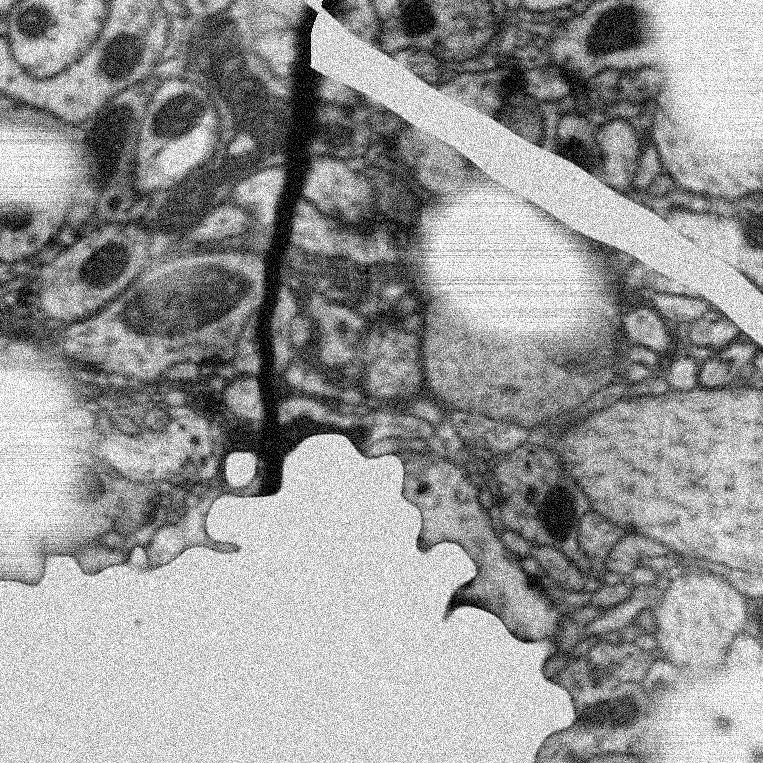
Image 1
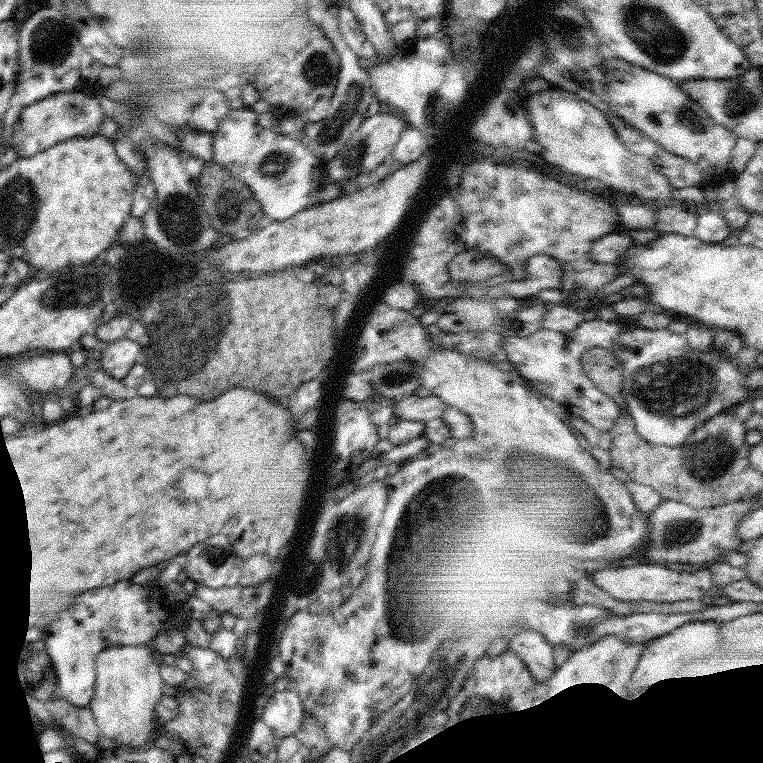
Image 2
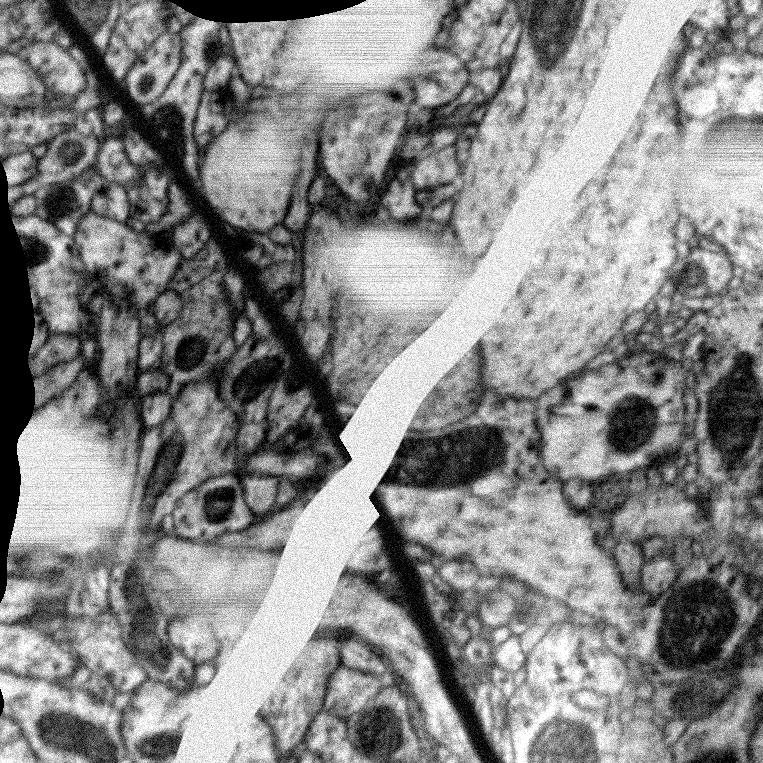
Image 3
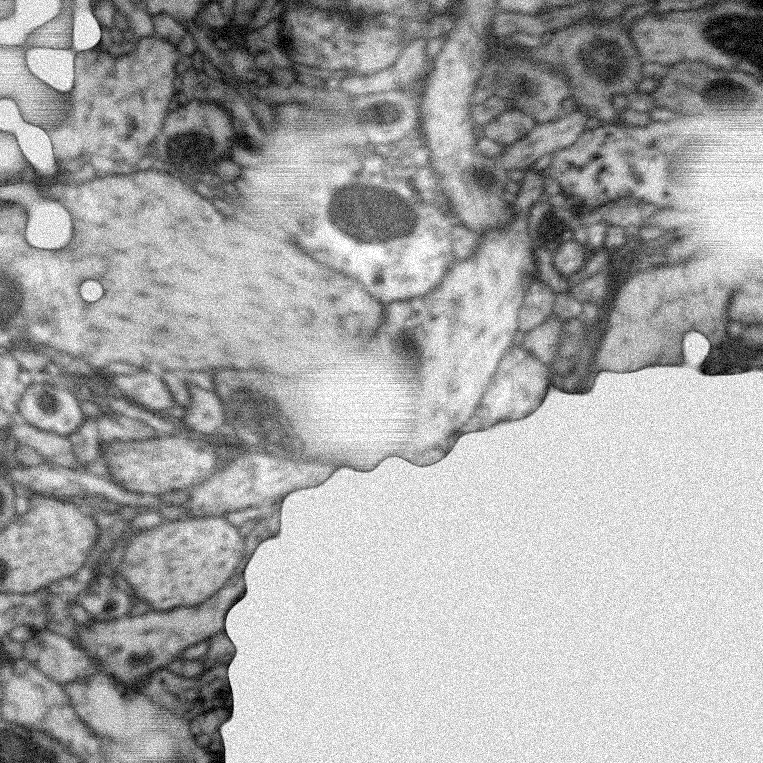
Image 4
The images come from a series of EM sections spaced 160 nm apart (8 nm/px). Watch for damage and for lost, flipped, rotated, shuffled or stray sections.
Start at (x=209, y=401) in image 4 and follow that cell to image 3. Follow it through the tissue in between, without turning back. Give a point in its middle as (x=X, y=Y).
(x=401, y=200)

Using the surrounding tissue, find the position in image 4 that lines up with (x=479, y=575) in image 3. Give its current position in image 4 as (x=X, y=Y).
(x=529, y=295)

